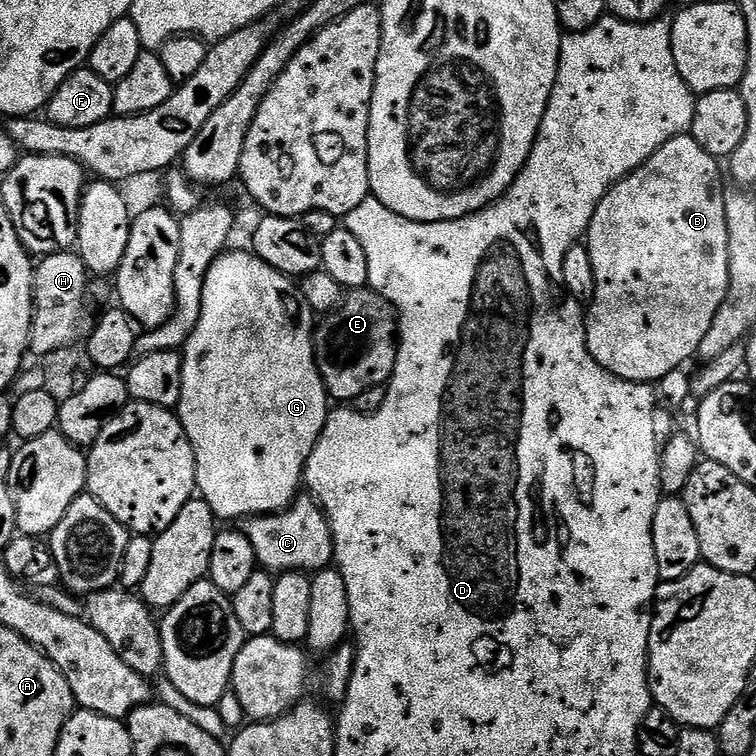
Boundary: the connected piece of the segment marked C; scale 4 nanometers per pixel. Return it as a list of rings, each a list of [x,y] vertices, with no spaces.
[[[297,498],[283,512],[270,516],[249,516],[243,521],[242,531],[250,546],[254,546],[257,565],[263,571],[315,574],[333,563],[332,531],[324,517],[324,509],[311,498]]]

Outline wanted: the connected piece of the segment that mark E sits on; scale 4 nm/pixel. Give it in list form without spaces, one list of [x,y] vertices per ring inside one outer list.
[[[368,288],[349,291],[344,301],[315,325],[312,337],[324,389],[336,402],[352,402],[362,390],[387,385],[396,365],[397,347],[398,321],[393,309]]]

